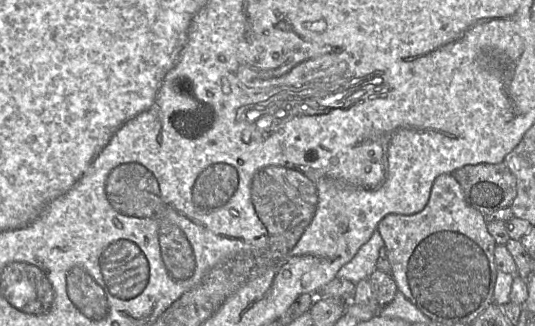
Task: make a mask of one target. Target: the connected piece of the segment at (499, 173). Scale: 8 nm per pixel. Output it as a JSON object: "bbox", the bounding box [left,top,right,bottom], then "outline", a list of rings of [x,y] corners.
{"bbox":[451,163,517,215],"outline":[[[504,163],[466,165],[451,173],[459,182],[469,206],[482,215],[511,207],[517,196],[517,180]]]}

